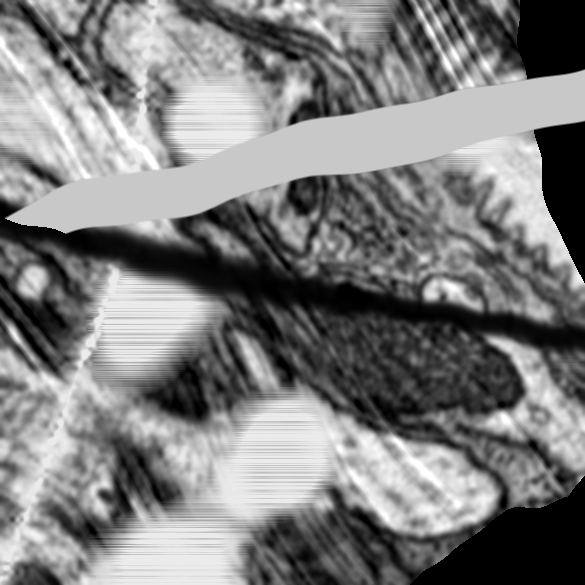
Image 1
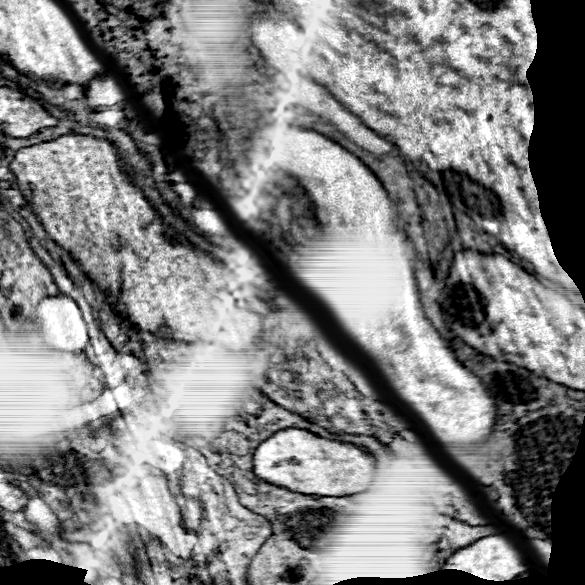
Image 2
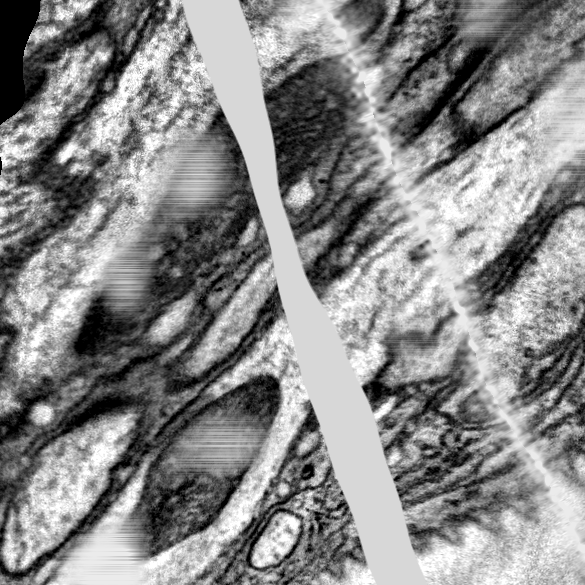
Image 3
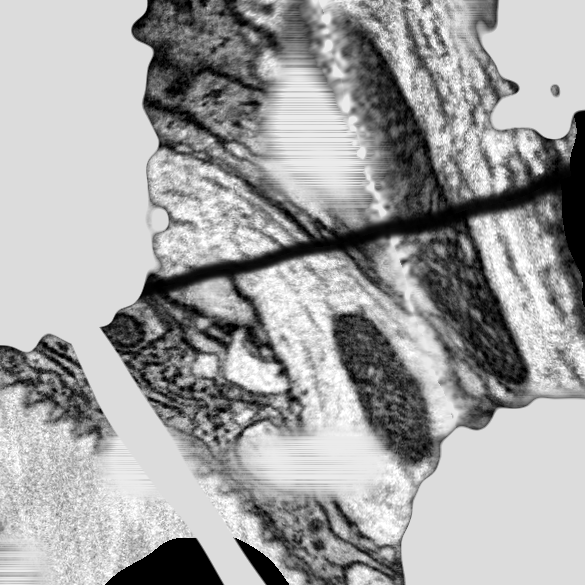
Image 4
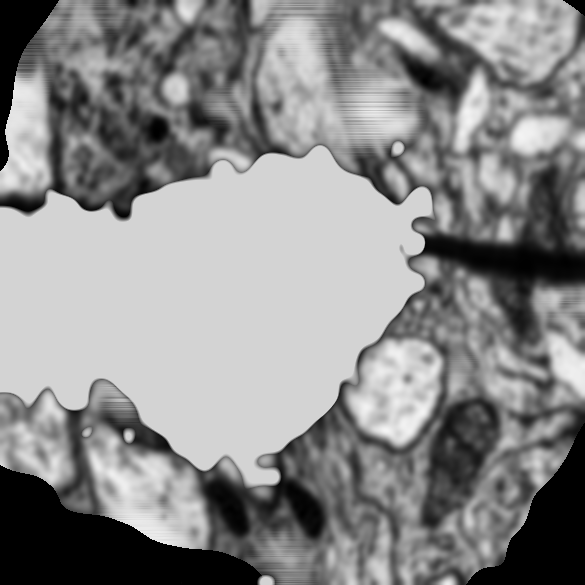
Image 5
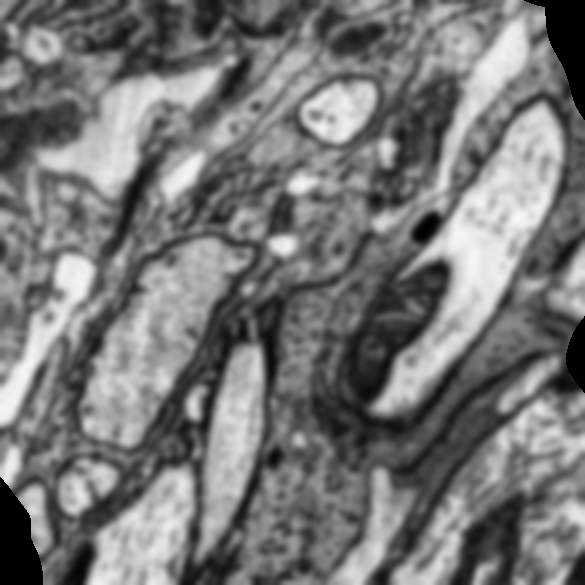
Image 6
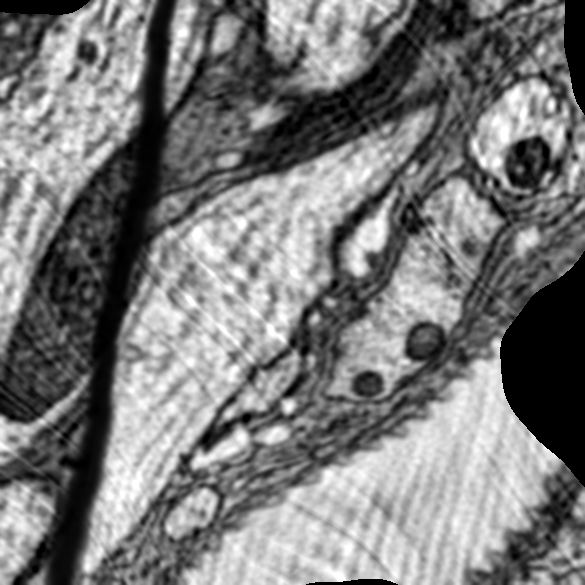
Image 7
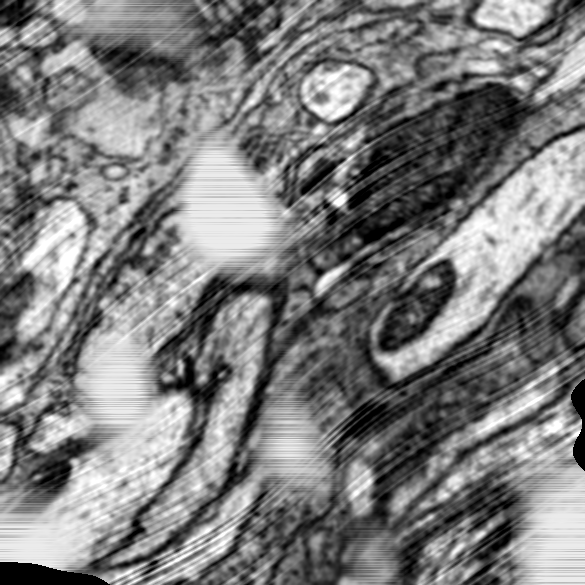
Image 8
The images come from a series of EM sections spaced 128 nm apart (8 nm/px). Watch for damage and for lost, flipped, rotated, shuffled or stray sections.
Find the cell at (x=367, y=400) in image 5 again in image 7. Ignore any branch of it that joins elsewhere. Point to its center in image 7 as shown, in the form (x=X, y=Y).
(x=198, y=509)

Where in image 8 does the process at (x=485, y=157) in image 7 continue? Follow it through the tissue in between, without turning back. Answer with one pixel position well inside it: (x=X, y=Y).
(x=55, y=429)

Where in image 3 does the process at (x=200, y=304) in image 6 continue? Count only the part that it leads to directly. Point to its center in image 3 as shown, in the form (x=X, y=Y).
(x=505, y=348)

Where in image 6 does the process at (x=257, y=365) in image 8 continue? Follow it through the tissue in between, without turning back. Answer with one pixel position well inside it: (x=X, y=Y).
(x=236, y=422)

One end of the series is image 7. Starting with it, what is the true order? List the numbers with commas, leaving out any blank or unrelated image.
7, 4, 3, 1, 8, 6, 2, 5

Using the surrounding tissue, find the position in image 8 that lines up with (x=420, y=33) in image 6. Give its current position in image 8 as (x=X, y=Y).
(x=464, y=55)

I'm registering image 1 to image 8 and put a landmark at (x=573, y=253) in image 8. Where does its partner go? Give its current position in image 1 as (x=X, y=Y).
(x=336, y=548)

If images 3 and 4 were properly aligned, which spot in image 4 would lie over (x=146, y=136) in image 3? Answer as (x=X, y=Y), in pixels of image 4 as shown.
(x=456, y=107)

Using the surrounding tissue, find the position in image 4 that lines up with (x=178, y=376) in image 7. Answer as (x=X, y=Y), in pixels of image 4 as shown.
(x=300, y=292)

